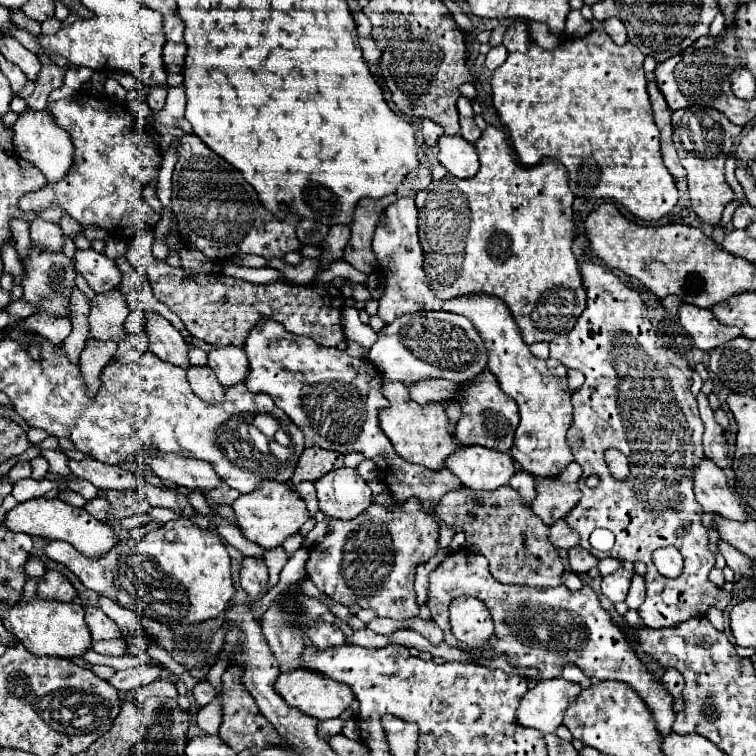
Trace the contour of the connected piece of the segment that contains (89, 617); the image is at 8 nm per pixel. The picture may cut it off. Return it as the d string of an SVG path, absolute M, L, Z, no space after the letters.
M88 607L86 609L86 623L92 631L92 637L98 641L98 639L114 639L114 637L120 637L120 629L116 627L116 623L106 617L100 609L96 607Z

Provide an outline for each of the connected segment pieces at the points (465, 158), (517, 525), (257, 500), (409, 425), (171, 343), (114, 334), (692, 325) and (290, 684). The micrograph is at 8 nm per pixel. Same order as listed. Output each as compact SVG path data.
M442 135L438 139L438 159L448 169L452 177L470 179L478 173L478 153L476 147L460 135Z
M462 487L446 493L436 505L434 515L452 527L466 533L466 547L480 553L490 563L490 573L500 583L518 583L532 587L558 587L566 571L558 549L550 543L550 527L544 525L532 509L520 503L520 497L510 487L496 491L476 491Z
M264 481L256 491L240 495L234 501L232 509L236 513L236 523L240 525L242 535L264 549L280 547L290 535L298 533L300 527L310 517L310 513L306 511L306 503L290 489L290 483L276 483L276 481Z
M384 383L382 393L390 401L390 407L380 411L380 427L392 441L396 453L402 459L416 465L424 465L430 471L444 469L444 461L460 447L456 437L450 437L448 433L448 415L444 411L444 405L440 403L430 403L426 407L416 405L416 401L410 399L408 387L402 383Z
M148 311L146 313L146 325L144 325L148 337L150 337L150 351L160 357L162 361L168 361L172 365L180 365L182 369L188 369L188 345L182 339L182 335L158 313Z
M118 289L96 295L88 315L90 335L100 341L122 341L126 339L124 319L128 315L128 305L124 303Z
M680 305L678 309L678 315L680 315L680 323L682 327L692 335L696 347L704 349L704 351L710 351L710 349L716 349L720 347L724 341L730 341L730 339L736 339L740 337L740 329L736 327L728 327L728 325L722 325L710 309L700 309L696 305Z
M296 669L296 671L290 671L290 673L280 673L276 683L274 683L274 689L276 689L276 693L280 693L280 697L286 701L288 707L296 707L302 713L306 713L310 717L316 717L320 721L338 717L354 699L354 693L348 685L332 681L332 679L322 677L318 673L312 673L312 671L304 671L304 669Z

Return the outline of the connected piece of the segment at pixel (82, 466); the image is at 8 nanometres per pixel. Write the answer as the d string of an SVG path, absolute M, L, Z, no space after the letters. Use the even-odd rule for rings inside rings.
M84 457L82 461L68 461L68 467L72 469L72 473L80 479L90 481L94 487L98 489L138 489L140 479L130 473L120 469L118 465L106 465L100 463L92 457Z

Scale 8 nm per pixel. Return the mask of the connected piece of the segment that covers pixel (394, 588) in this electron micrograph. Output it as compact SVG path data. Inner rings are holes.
M408 501L404 505L384 507L372 503L364 513L360 513L352 521L336 521L330 519L330 533L324 537L312 551L306 563L308 577L316 583L316 587L332 597L334 601L348 605L358 603L360 607L370 607L378 617L390 619L410 619L418 615L416 591L414 591L414 575L420 563L426 563L436 551L438 539L438 523L432 515L420 509L418 501Z

